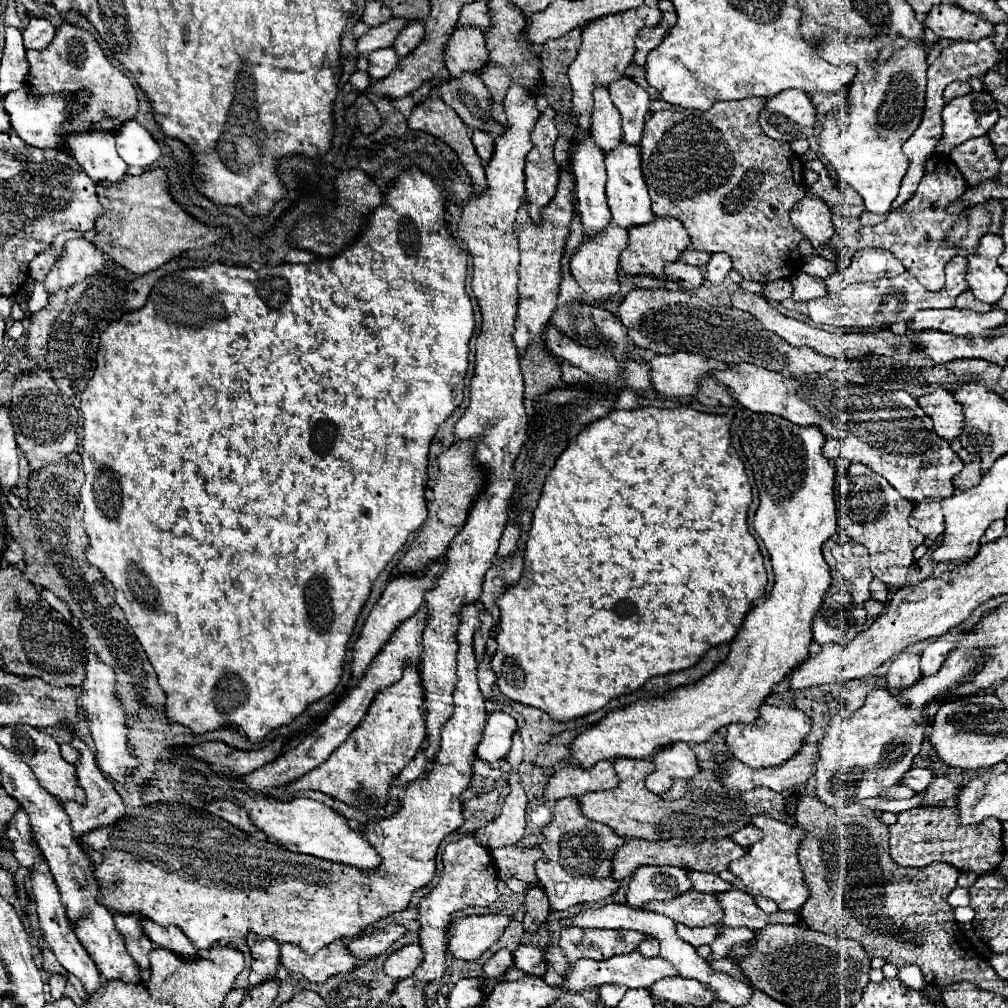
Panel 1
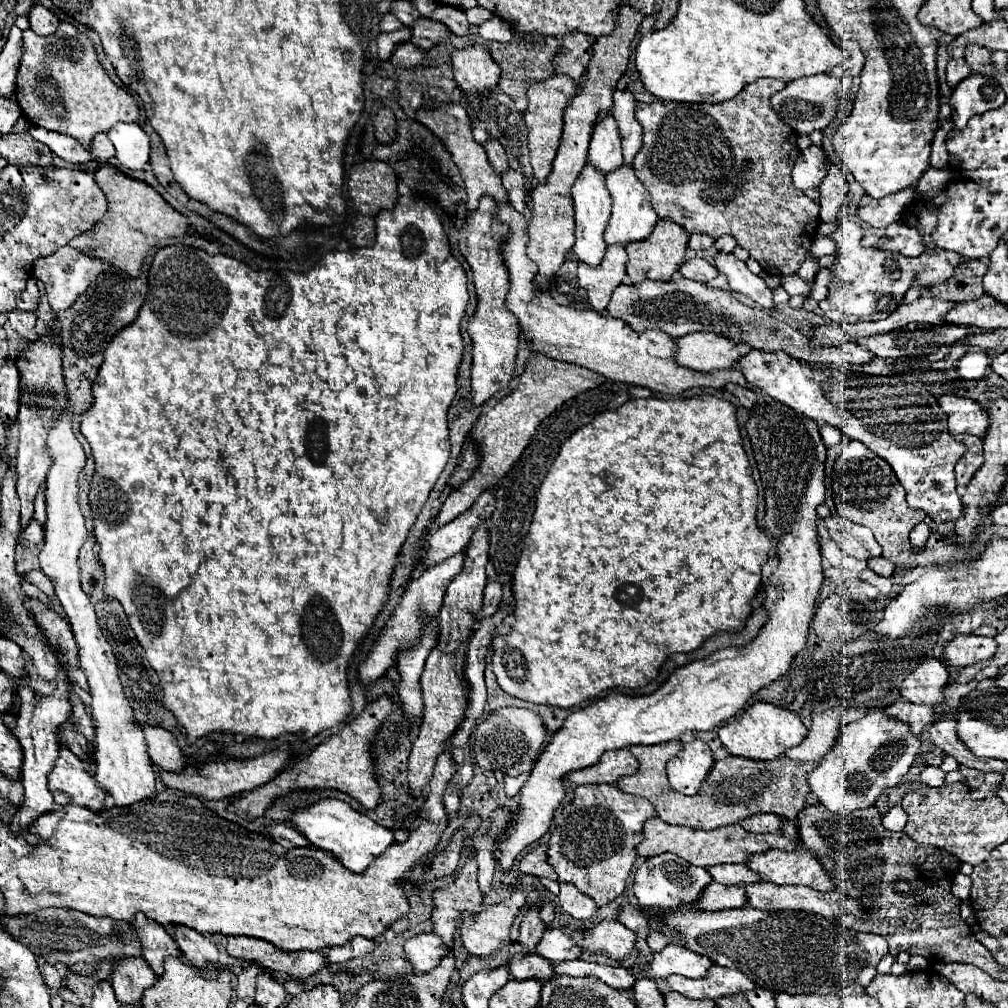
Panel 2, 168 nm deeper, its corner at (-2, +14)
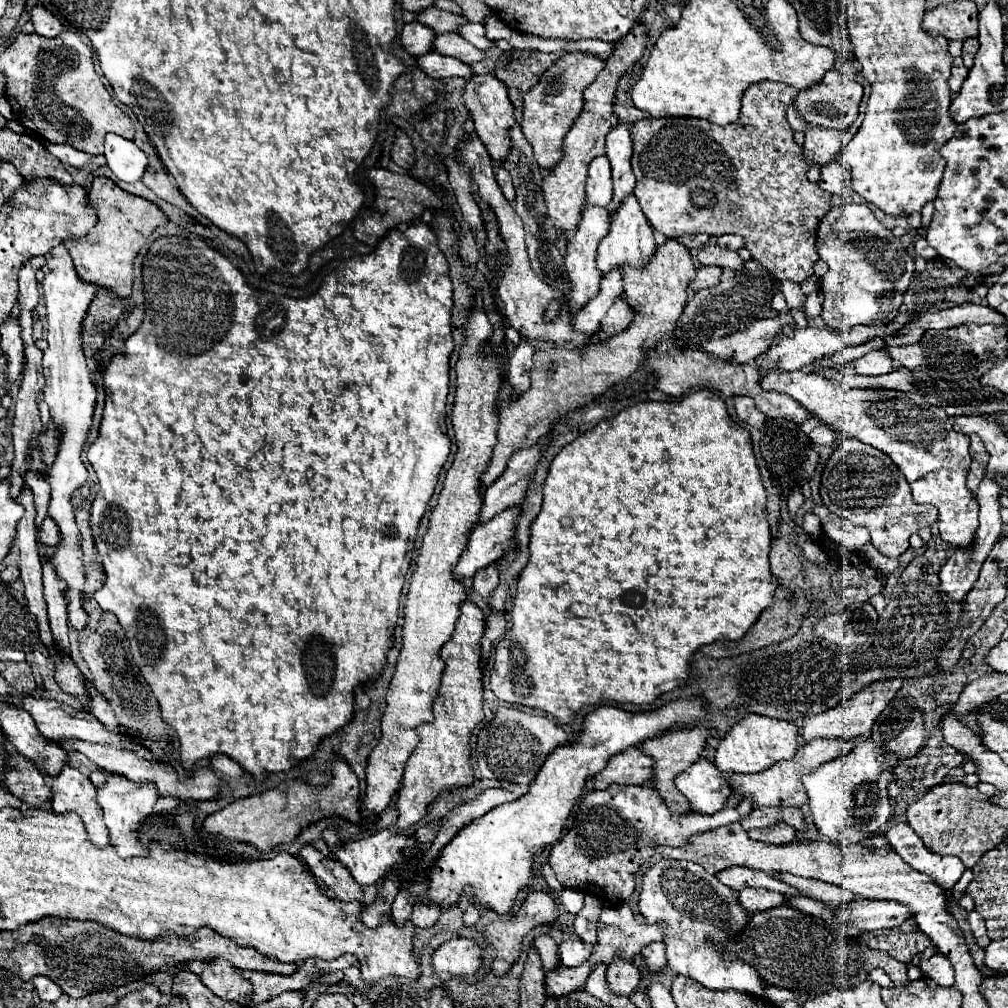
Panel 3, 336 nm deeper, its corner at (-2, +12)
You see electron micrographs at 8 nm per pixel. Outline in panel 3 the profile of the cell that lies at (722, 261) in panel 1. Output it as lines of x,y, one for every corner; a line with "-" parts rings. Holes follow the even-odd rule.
722,235
722,237
718,237
718,243
722,247
728,247
728,249
740,249
740,247
744,247
744,239
740,235

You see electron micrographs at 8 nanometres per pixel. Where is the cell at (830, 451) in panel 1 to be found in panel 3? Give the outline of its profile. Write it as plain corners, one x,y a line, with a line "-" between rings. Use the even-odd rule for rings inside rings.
818,425
816,429
810,431
810,439
812,439
812,443
818,443
818,445
832,445
836,435
834,435
834,431
830,427

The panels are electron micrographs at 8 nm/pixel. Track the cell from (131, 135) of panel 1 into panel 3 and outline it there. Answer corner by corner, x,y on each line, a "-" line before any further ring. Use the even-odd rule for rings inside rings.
114,133
106,135
104,157
106,157
106,165
110,167
110,171
120,181
126,181
126,183
138,181
144,175
146,163
148,163
144,151
138,149
134,141
128,141

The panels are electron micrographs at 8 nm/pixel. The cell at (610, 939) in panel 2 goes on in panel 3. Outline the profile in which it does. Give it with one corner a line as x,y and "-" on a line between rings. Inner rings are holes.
616,961
610,965
606,973
606,981
610,991
618,997
630,997
640,983
640,973
632,961

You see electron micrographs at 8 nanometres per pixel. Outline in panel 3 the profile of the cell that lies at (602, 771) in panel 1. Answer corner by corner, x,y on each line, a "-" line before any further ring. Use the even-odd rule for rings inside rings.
628,747
626,751
610,757
608,765
594,777
596,789
608,789
612,783
618,785
644,785
652,779
654,761
638,747

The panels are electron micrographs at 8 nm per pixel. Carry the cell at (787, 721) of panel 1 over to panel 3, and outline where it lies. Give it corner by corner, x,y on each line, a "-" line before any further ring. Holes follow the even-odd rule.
746,715
724,735
720,745
716,747
716,755
712,763
726,775
766,771
774,763
790,759
794,755
794,751
798,749
796,735
798,735
798,727
790,721
770,719
762,715

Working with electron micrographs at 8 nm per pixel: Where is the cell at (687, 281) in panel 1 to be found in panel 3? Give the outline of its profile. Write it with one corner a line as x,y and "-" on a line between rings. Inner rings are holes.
700,267
696,271
694,281
690,283
690,289
698,291
698,289
704,289
704,287
712,287
720,281
720,275
722,275
720,267

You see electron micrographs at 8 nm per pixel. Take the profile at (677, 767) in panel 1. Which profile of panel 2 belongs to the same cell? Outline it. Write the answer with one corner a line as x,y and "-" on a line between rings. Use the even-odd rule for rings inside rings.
694,739
682,743
680,753
666,763
670,787
678,793
694,795
700,789
700,783
706,779
712,761
712,753
704,741

